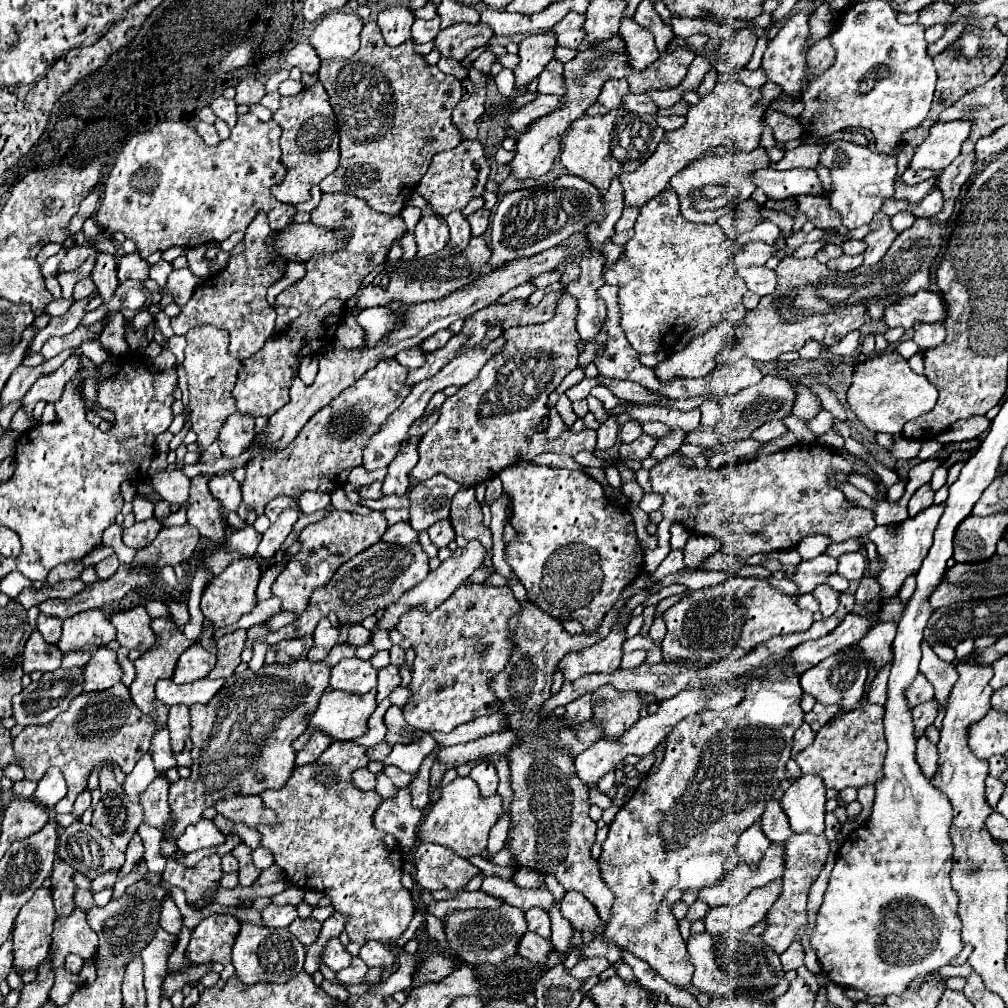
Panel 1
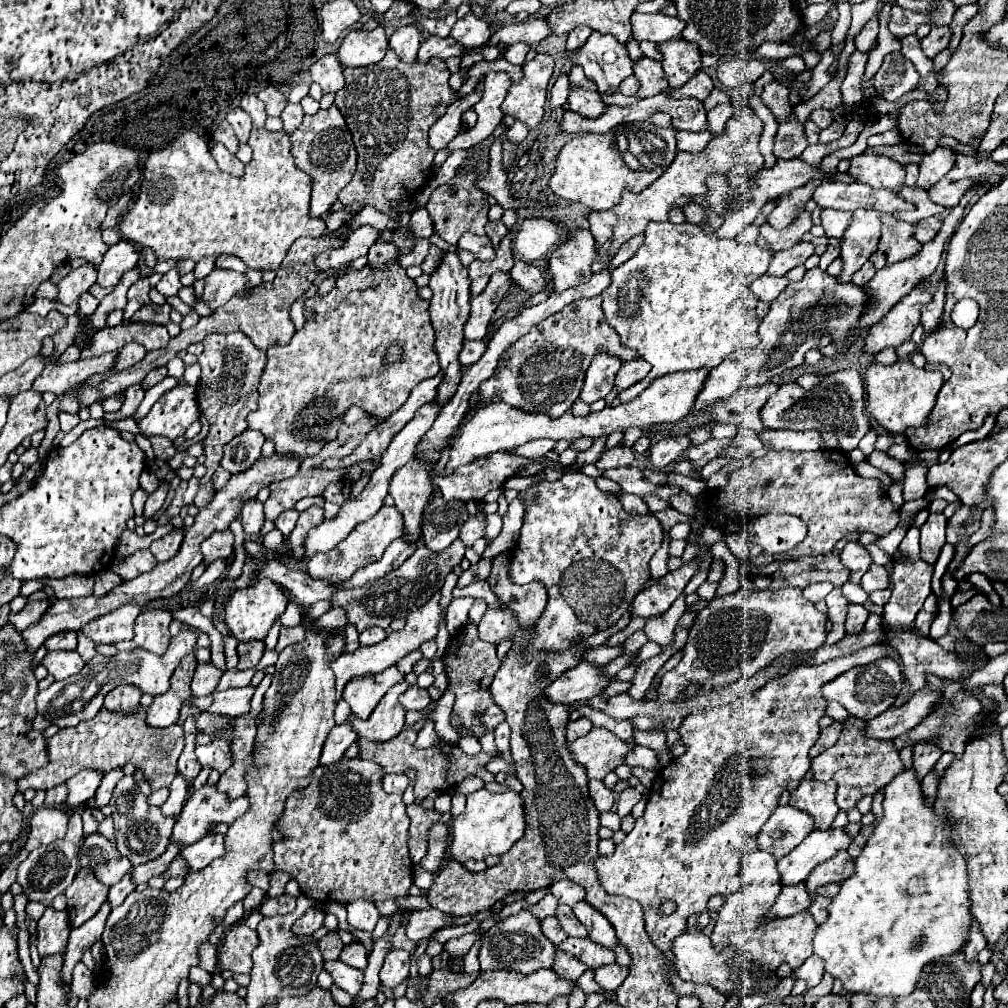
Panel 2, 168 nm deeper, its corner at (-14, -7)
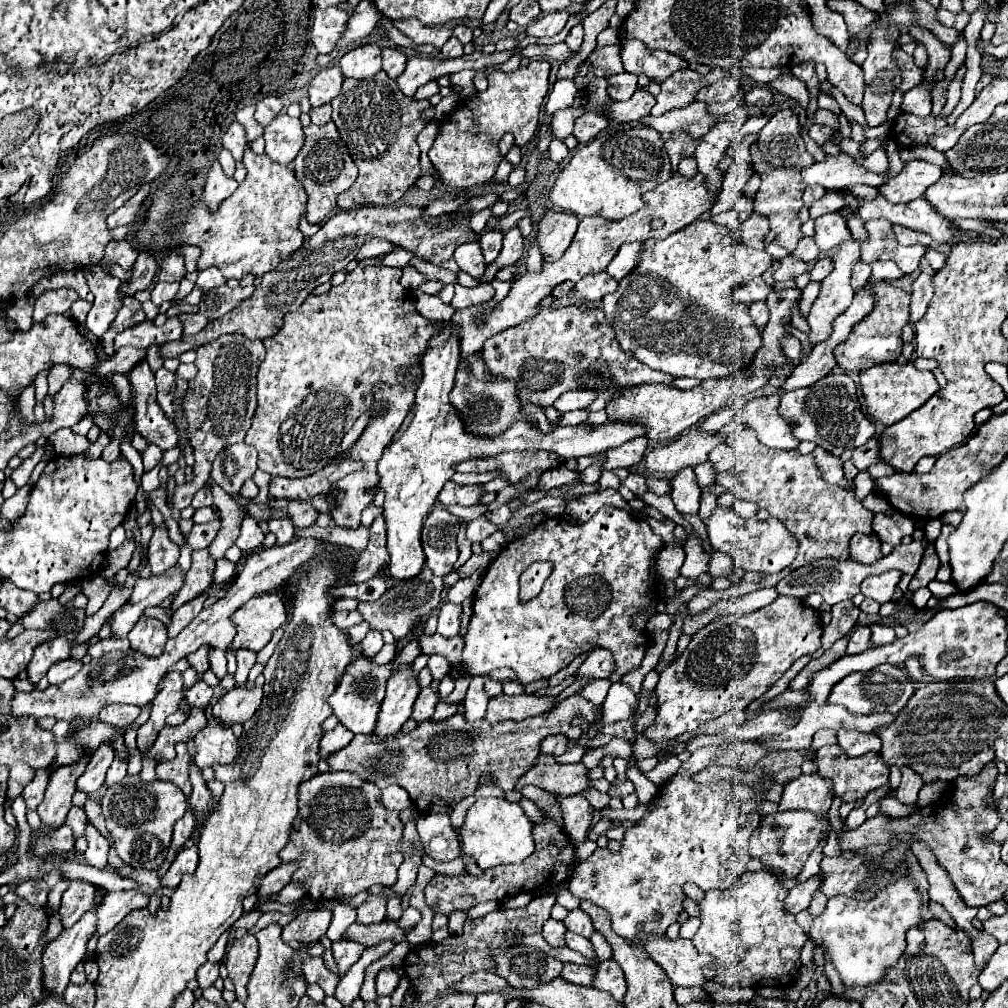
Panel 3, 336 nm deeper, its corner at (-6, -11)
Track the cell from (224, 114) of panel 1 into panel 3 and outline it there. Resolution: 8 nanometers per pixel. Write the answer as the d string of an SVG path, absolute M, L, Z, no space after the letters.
M234 121L230 127L228 127L228 131L224 133L224 137L222 137L222 145L234 155L234 159L238 161L238 159L242 159L242 153L244 153L244 147L246 147L246 133L244 133L244 127L238 123L238 121Z

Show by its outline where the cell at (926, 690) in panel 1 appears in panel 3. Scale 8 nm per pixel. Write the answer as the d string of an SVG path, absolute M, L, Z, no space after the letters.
M842 727L838 731L838 745L844 749L844 753L848 757L860 757L864 753L878 753L882 741L878 741L878 733L870 731L870 733L862 733L862 731L850 731L846 727Z

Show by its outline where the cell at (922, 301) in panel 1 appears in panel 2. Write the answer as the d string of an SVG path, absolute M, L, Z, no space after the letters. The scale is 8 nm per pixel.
M912 289L908 297L898 301L898 305L894 305L890 313L882 317L882 321L868 329L862 351L876 355L884 347L900 347L904 341L908 341L914 327L920 323L920 309L926 305L926 301L930 301L930 297L932 295L928 289Z

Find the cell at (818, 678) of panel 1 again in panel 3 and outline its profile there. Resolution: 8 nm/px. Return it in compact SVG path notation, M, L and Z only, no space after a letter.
M878 665L870 673L850 673L838 685L832 687L828 703L844 705L854 715L870 715L870 713L900 713L906 705L906 701L914 693L914 683L908 679L908 673L894 665Z

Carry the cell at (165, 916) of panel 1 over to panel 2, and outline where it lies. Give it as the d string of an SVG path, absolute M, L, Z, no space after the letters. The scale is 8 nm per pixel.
M202 945L202 963L200 967L208 973L214 973L216 967L218 967L218 947L214 945Z

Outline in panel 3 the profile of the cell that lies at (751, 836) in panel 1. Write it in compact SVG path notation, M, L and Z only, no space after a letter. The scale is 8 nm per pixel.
M768 869L744 873L734 885L720 893L706 893L700 903L700 929L692 937L698 953L716 957L716 969L704 969L712 981L728 987L788 987L800 969L800 951L808 937L784 911L788 889Z

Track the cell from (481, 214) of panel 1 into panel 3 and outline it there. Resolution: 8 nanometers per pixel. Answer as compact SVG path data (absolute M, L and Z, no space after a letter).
M488 229L488 231L484 231L482 233L482 237L480 237L480 247L482 247L482 253L484 253L484 259L490 263L490 261L494 261L496 259L496 255L500 253L500 249L502 249L502 233L500 231L492 231L492 229Z

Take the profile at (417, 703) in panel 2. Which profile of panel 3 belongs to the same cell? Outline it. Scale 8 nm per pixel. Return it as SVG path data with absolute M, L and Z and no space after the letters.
M422 689L420 695L418 695L418 699L416 699L416 703L414 703L412 719L418 721L418 723L430 719L432 713L434 713L436 703L438 703L438 693L436 693L436 689Z

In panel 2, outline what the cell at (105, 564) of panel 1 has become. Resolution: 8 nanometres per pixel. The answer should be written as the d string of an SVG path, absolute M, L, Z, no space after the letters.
M100 571L96 573L96 583L94 583L94 595L106 595L110 589L114 589L116 585L120 585L122 579L118 575L114 575L112 571Z

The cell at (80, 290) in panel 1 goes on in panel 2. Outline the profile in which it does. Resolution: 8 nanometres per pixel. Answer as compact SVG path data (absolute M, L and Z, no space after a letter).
M84 293L82 297L80 297L80 301L78 301L78 307L80 307L80 311L84 313L84 315L92 315L94 311L96 311L96 307L98 307L98 299L96 297L92 297L90 293Z

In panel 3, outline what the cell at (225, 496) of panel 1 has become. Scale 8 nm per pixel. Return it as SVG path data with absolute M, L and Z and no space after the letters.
M244 513L242 523L240 523L240 537L236 541L236 545L242 551L250 551L250 549L258 549L264 541L264 533L260 531L256 519L250 513Z

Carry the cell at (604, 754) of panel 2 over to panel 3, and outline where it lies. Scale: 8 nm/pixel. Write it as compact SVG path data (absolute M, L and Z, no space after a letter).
M538 755L534 767L520 777L516 791L520 791L528 783L558 797L568 797L582 793L590 785L590 779L588 767L584 767L582 761L556 763L554 755Z

